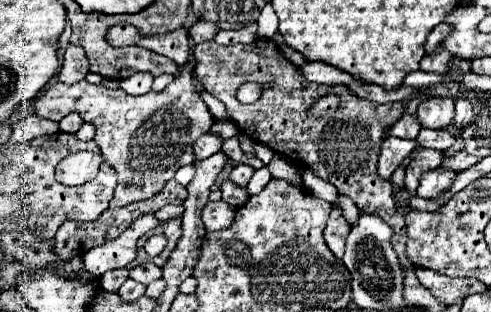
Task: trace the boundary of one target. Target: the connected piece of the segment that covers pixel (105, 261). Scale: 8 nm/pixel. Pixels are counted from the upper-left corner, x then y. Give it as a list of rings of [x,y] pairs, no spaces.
[[[144,214],[144,216],[136,218],[132,222],[132,226],[128,226],[122,232],[120,238],[116,238],[114,242],[110,240],[108,244],[98,246],[82,256],[86,270],[90,270],[94,276],[102,276],[106,270],[128,266],[136,258],[138,238],[142,234],[146,234],[148,230],[156,228],[158,224],[160,224],[160,220],[154,214]]]

